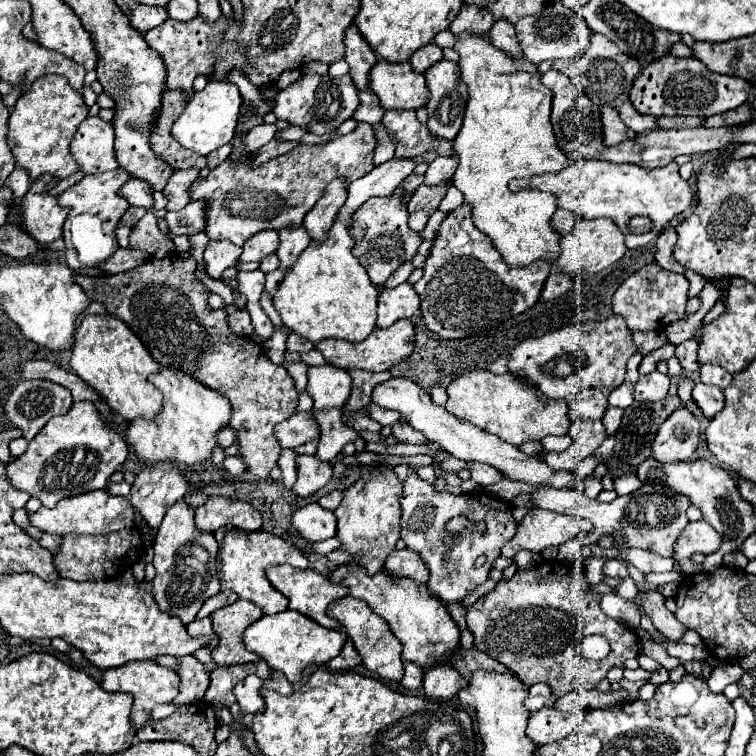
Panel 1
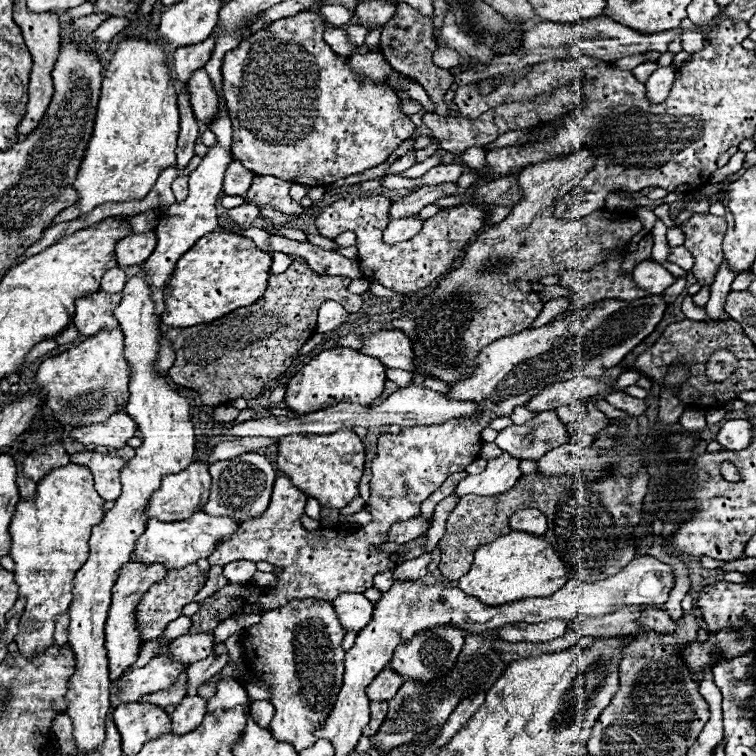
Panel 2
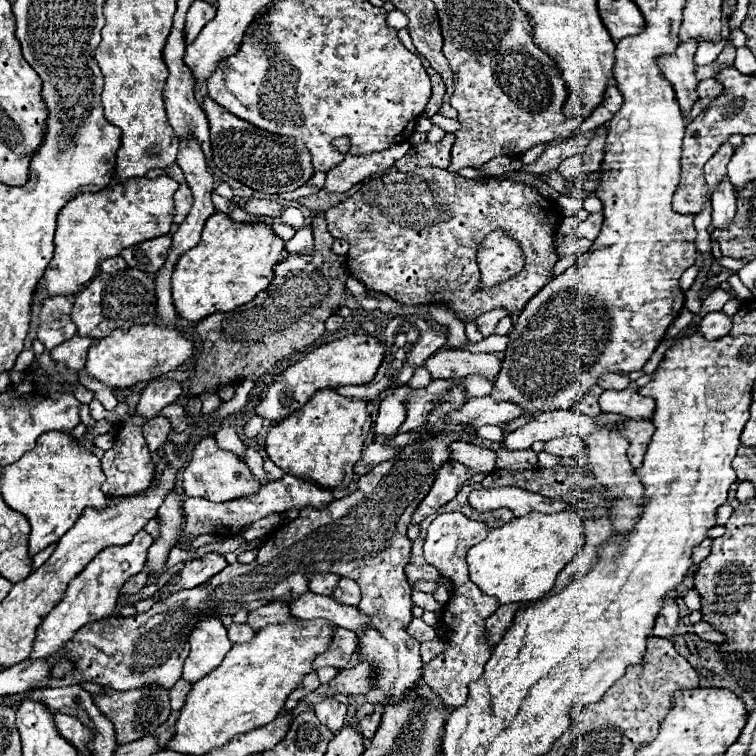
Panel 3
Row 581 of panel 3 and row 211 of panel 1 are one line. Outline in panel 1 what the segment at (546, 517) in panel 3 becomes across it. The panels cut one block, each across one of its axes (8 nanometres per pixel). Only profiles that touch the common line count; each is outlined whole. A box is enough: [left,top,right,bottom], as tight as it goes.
[452,34,572,272]

